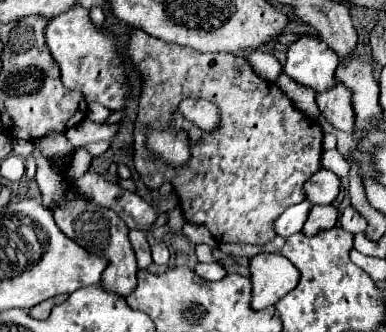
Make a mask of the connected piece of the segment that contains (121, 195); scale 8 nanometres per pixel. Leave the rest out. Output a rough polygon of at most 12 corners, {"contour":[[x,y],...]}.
{"contour":[[95,172],[77,188],[115,210],[131,230],[145,232],[157,212],[141,196]]}

